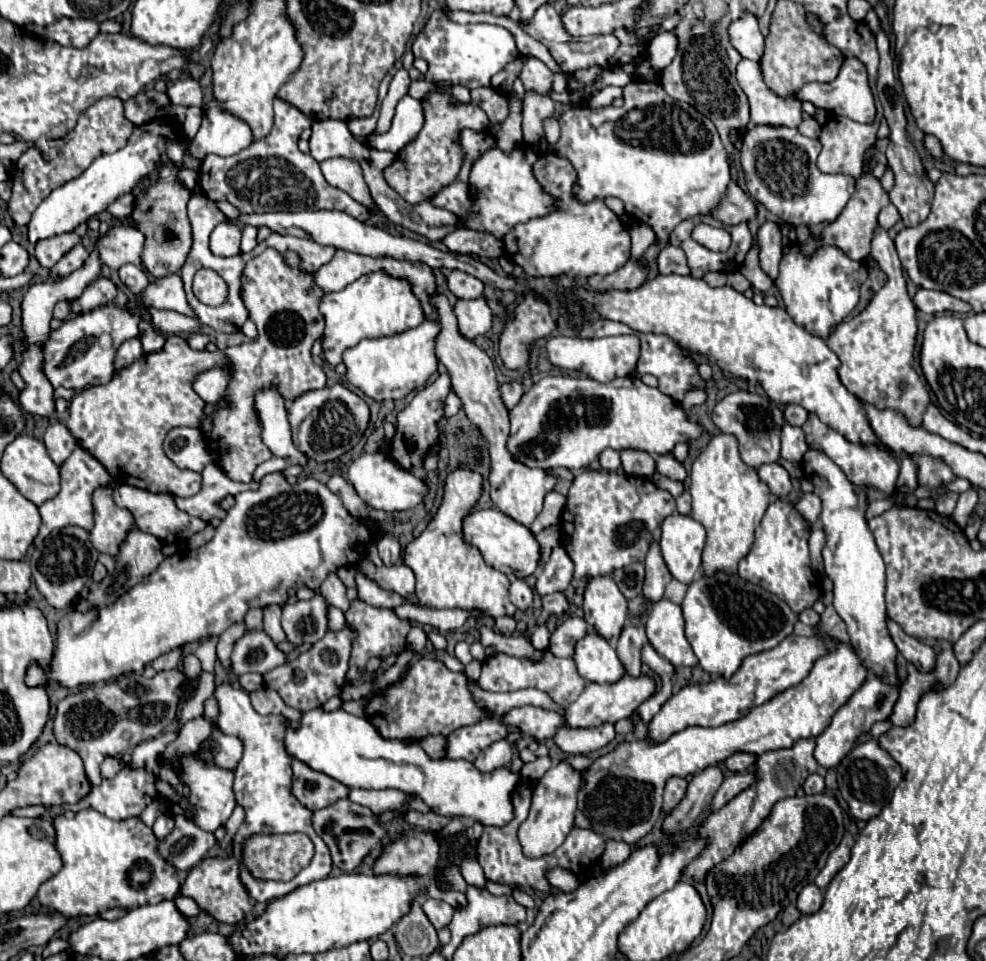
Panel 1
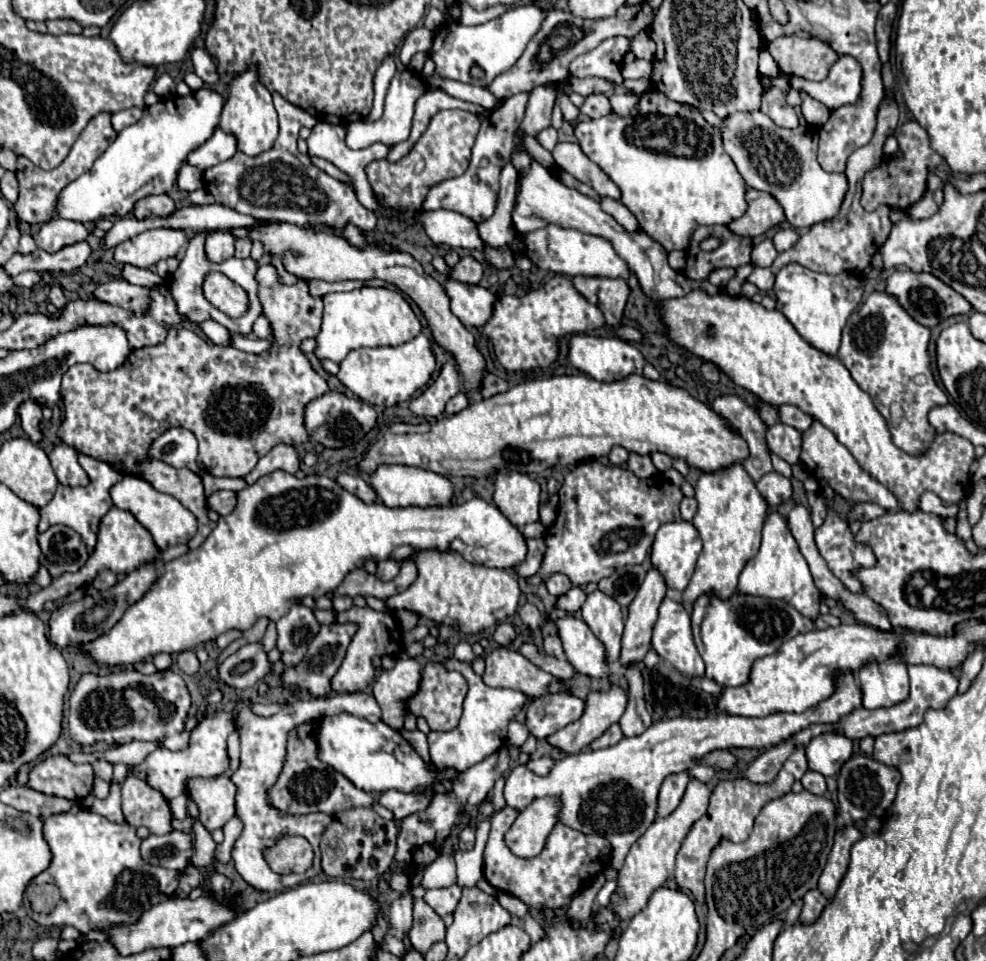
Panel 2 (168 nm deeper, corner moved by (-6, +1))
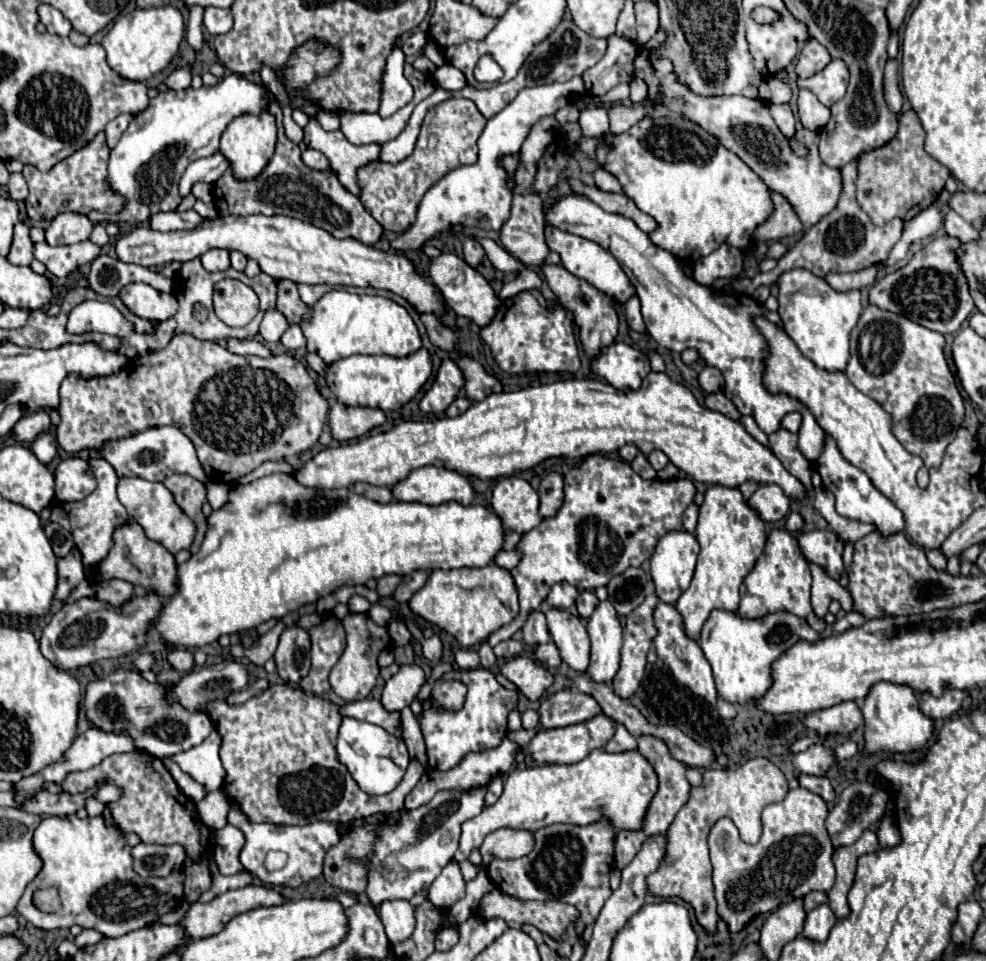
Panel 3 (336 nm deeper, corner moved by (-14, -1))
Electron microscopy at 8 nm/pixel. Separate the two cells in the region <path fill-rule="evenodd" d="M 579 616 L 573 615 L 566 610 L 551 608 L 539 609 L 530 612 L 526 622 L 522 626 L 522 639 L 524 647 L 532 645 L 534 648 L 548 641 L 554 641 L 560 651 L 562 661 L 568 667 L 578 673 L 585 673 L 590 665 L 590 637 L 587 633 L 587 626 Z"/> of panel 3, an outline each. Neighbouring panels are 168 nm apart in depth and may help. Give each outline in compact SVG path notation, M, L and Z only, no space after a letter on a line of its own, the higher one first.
M544 609L551 641L556 643L562 661L578 673L585 673L590 665L590 637L587 626L579 616L566 610Z
M544 609L530 612L528 618L526 618L526 622L522 626L521 633L523 639L522 642L526 648L528 648L528 645L532 645L531 648L534 648L551 641Z

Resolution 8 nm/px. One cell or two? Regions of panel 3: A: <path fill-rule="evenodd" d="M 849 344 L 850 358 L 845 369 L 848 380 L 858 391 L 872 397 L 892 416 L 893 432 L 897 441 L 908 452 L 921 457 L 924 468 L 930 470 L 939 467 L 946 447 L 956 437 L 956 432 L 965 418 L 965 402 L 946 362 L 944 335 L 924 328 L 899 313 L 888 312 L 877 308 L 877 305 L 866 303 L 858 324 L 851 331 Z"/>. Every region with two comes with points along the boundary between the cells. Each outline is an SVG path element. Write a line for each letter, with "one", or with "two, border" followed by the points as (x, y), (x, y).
A: one

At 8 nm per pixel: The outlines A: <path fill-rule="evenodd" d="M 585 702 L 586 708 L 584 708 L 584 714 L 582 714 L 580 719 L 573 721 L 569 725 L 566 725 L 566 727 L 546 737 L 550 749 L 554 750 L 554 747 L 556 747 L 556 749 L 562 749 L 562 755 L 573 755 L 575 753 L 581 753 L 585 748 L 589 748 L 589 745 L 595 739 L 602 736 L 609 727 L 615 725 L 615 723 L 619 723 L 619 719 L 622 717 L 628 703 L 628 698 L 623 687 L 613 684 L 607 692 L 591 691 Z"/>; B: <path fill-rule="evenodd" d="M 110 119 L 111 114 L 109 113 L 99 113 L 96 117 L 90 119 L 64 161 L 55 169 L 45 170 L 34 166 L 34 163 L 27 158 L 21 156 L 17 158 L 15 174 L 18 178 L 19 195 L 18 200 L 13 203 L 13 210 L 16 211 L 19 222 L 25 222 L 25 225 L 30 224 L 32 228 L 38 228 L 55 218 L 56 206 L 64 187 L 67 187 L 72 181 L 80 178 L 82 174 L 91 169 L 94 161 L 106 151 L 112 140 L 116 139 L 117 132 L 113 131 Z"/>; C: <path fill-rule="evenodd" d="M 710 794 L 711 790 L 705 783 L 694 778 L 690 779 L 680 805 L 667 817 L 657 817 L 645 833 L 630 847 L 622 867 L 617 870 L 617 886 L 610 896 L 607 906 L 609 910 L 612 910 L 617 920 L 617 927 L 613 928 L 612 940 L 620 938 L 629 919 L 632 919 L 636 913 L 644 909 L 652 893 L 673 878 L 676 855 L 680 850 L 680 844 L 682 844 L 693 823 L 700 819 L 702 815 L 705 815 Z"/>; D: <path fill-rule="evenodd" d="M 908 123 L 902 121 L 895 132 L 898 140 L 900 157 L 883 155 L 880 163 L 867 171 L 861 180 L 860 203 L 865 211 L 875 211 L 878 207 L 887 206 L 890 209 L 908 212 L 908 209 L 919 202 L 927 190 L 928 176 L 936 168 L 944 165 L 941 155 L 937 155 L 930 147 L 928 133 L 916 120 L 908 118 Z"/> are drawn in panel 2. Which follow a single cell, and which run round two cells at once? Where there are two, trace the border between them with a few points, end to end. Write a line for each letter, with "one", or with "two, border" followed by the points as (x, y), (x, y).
A: one
B: one
C: one
D: one

